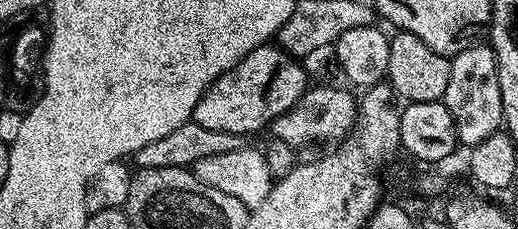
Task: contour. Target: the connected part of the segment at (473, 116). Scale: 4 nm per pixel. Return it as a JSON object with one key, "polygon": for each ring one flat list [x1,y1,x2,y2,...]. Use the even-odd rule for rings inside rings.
{"polygon":[[479,41,473,47,456,53,450,59,450,80,444,89,441,102,446,104,448,113,456,125,456,137,463,148,471,149,485,138,500,131,502,117,502,94,498,76,498,58,493,47]]}

